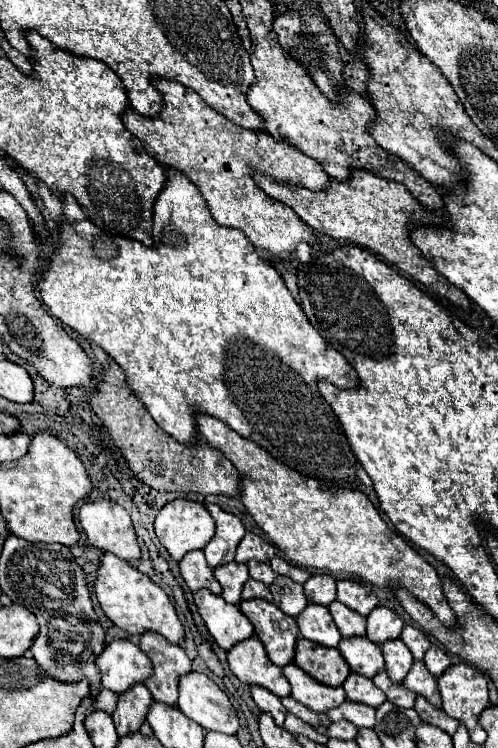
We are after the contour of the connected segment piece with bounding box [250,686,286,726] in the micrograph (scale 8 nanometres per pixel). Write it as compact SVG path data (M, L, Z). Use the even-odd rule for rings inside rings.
M252 686L250 688L250 696L252 700L256 702L256 706L262 710L262 712L270 712L274 716L274 722L278 726L284 724L284 716L286 716L286 708L282 706L280 698L276 698L270 690L262 688L262 686Z

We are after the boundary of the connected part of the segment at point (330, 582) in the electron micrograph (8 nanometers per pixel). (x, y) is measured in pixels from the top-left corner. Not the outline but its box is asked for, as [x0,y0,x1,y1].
[304,574,336,606]

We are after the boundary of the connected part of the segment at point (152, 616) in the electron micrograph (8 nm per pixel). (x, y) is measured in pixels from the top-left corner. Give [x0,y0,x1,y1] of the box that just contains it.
[94,554,184,644]

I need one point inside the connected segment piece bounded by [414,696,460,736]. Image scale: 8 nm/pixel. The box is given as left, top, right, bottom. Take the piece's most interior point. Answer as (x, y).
(430, 714)

